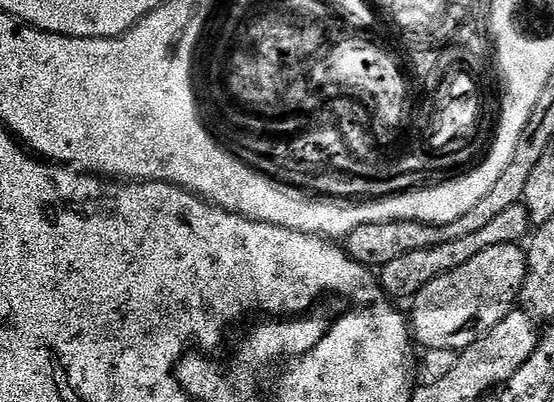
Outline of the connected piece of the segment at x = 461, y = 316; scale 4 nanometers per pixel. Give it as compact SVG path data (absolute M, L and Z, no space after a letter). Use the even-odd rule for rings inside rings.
M507 244L506 246L490 246L490 250L482 250L466 266L458 266L445 276L434 278L421 292L414 297L412 312L410 311L410 332L421 344L421 349L427 350L452 350L461 353L476 340L487 334L502 318L506 318L512 309L518 304L518 297L524 287L524 280L528 276L528 257L525 249L520 244Z

